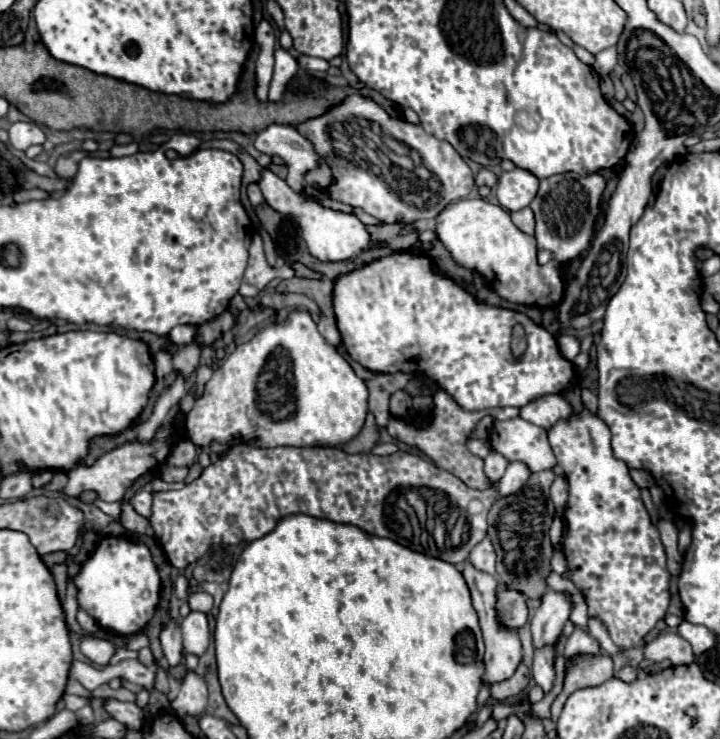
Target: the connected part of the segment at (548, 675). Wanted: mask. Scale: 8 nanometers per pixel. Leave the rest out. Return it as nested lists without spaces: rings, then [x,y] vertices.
[[[545,645],[545,647],[535,649],[531,671],[533,671],[535,683],[537,683],[545,693],[551,689],[553,677],[555,677],[553,659],[555,659],[555,649],[553,649],[553,645]]]

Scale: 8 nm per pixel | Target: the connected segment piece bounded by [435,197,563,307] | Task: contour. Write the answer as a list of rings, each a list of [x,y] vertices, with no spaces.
[[[459,199],[449,203],[437,215],[439,241],[445,245],[453,261],[465,269],[477,271],[485,277],[487,285],[503,299],[517,305],[533,307],[557,307],[563,297],[563,281],[559,263],[551,261],[547,265],[537,263],[537,245],[531,235],[521,233],[513,223],[509,213],[491,205],[485,199]]]

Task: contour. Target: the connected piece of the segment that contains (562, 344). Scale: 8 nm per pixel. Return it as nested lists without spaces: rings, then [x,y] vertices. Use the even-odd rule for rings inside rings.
[[[559,337],[559,351],[567,361],[573,361],[579,353],[579,341],[575,337]]]

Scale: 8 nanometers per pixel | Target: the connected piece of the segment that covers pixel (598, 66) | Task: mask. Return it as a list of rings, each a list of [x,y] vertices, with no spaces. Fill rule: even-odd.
[[[607,47],[607,49],[603,49],[601,53],[597,53],[595,55],[595,71],[601,75],[601,77],[605,77],[605,75],[609,75],[613,69],[615,69],[615,65],[617,65],[617,49],[615,47]]]

